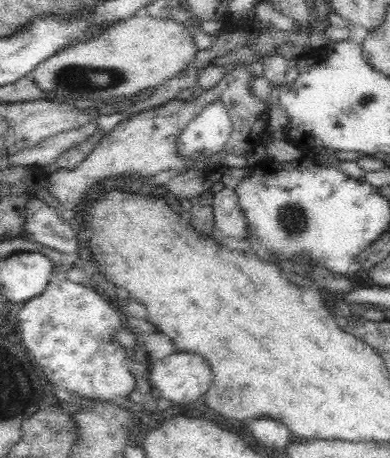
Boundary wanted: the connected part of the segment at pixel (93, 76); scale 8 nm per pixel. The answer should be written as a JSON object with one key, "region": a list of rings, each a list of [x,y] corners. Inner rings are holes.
{"region":[[[135,16],[104,30],[95,38],[67,46],[65,50],[59,49],[27,76],[41,91],[55,96],[56,100],[69,102],[77,109],[93,109],[98,103],[133,96],[141,90],[163,84],[187,68],[198,52],[191,34],[176,20]]]}

